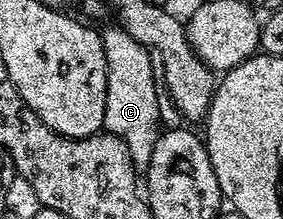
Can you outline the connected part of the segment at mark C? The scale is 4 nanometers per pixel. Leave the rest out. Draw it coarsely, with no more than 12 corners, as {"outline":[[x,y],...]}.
{"outline":[[132,33],[101,36],[103,129],[149,167],[161,132],[152,52]]}

